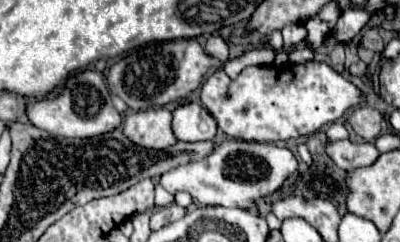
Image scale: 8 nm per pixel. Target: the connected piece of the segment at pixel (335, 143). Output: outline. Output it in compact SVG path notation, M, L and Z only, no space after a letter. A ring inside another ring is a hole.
M328 140L324 150L326 150L326 156L342 170L370 166L380 156L380 152L374 148L374 144L368 144L368 142L354 144L350 140Z

